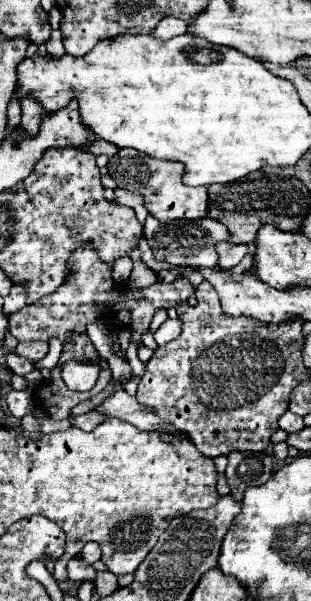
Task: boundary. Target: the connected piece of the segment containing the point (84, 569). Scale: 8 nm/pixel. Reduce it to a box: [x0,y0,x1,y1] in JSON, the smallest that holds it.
[67,559,95,581]

